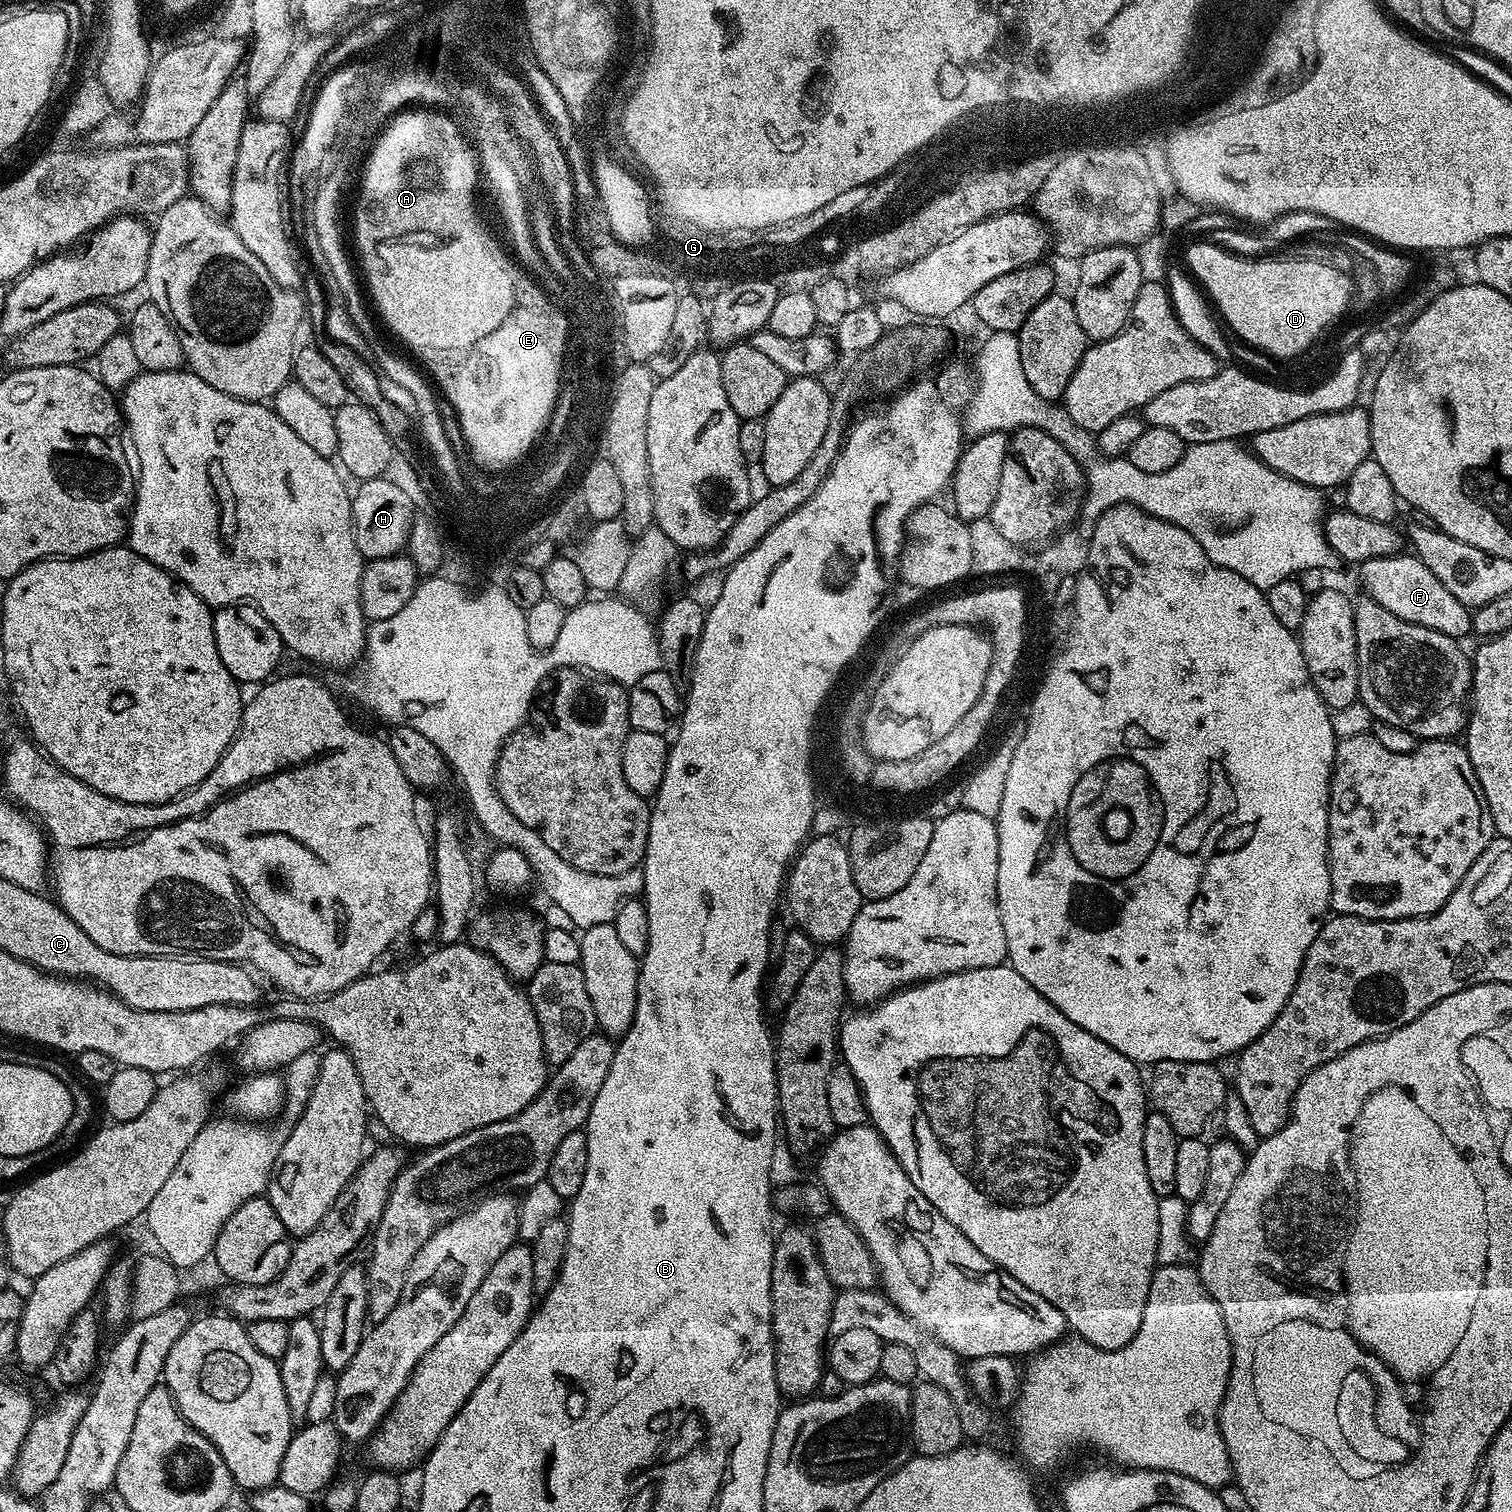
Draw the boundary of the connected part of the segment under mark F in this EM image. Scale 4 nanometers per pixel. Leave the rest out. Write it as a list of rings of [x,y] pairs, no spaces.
[[[1415,554],[1370,558],[1365,564],[1359,565],[1358,572],[1368,591],[1365,593],[1371,600],[1378,602],[1378,606],[1386,606],[1390,614],[1453,638],[1461,638],[1472,632],[1472,612],[1462,602],[1458,602],[1458,598],[1454,598],[1454,594],[1450,594],[1450,590],[1446,590],[1446,586],[1442,586],[1434,574],[1430,574],[1430,570],[1426,570]]]

